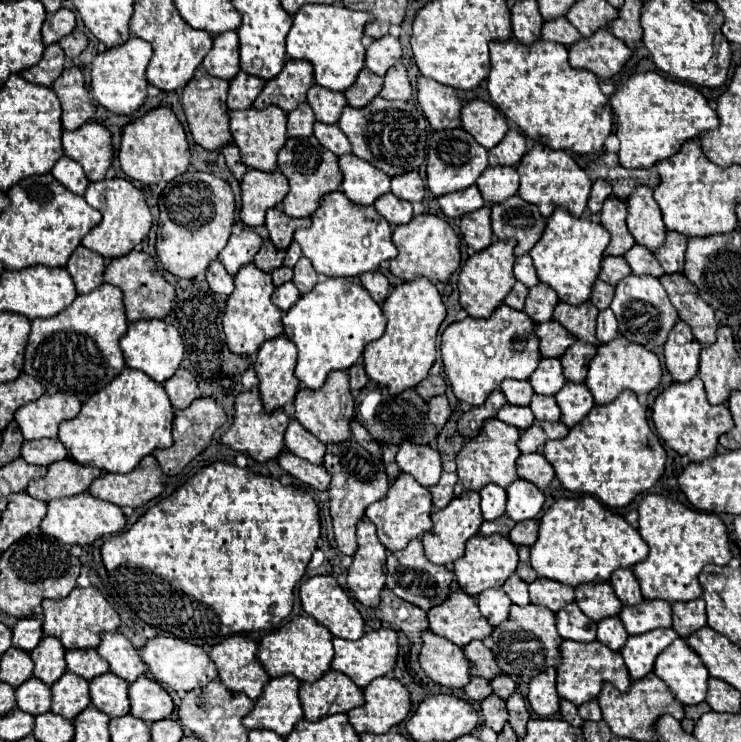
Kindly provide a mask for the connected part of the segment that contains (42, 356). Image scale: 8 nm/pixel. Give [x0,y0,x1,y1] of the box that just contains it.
[24,284,128,402]

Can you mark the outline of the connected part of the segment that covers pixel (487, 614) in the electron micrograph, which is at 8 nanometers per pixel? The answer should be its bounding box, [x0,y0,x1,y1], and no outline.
[476,588,512,626]

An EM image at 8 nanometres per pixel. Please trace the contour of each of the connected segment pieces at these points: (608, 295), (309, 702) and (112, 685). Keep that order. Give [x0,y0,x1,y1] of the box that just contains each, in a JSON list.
[[592,280,614,310],[300,670,364,720],[90,672,130,718]]

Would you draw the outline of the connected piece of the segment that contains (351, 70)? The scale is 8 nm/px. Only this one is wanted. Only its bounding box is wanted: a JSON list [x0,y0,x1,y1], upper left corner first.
[286,4,372,92]

